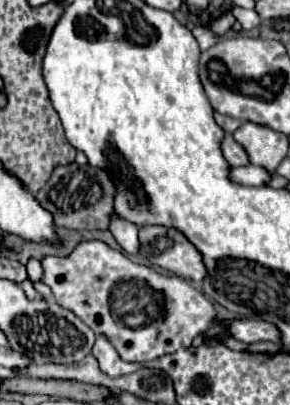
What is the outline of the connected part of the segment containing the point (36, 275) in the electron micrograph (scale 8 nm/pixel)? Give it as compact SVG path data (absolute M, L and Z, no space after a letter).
M32 258L32 260L26 264L26 270L28 270L28 278L30 278L32 282L42 282L44 270L42 270L42 264L40 264L38 260Z

